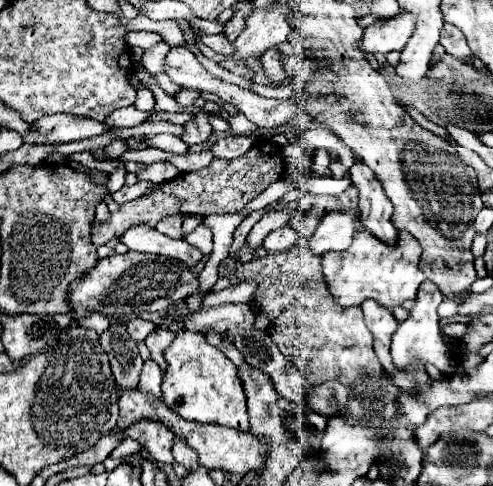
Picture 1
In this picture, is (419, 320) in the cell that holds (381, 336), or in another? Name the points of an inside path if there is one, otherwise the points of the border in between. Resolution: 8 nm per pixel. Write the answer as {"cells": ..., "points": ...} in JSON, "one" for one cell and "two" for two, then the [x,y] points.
{"cells":"two","points":[[395,370],[394,364],[391,362],[390,359],[390,337],[393,337],[393,334],[397,331],[398,325],[400,323]]}

